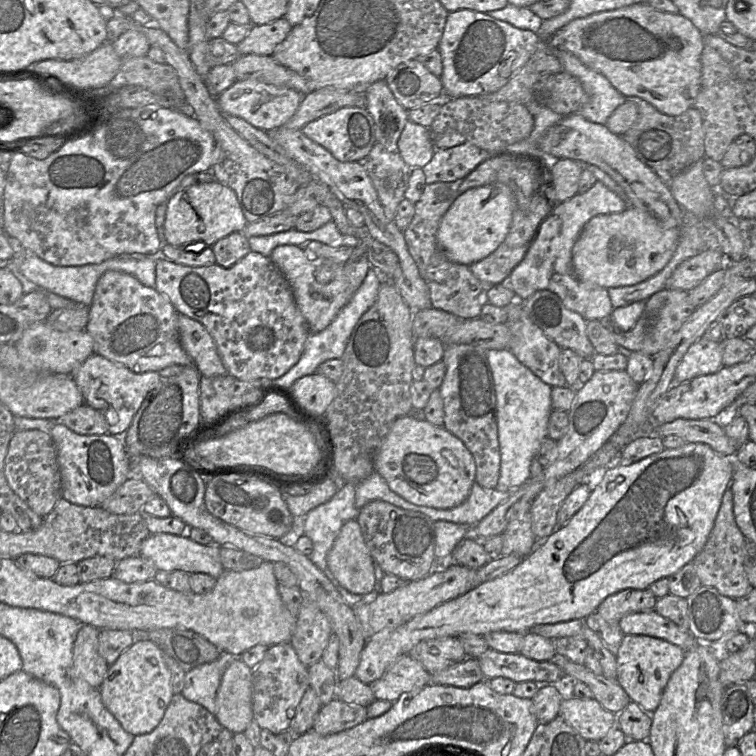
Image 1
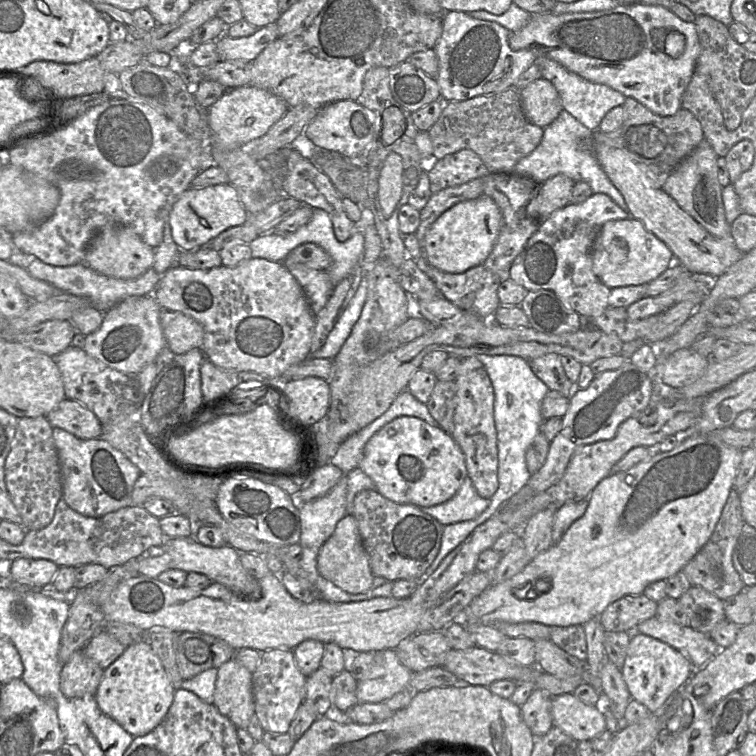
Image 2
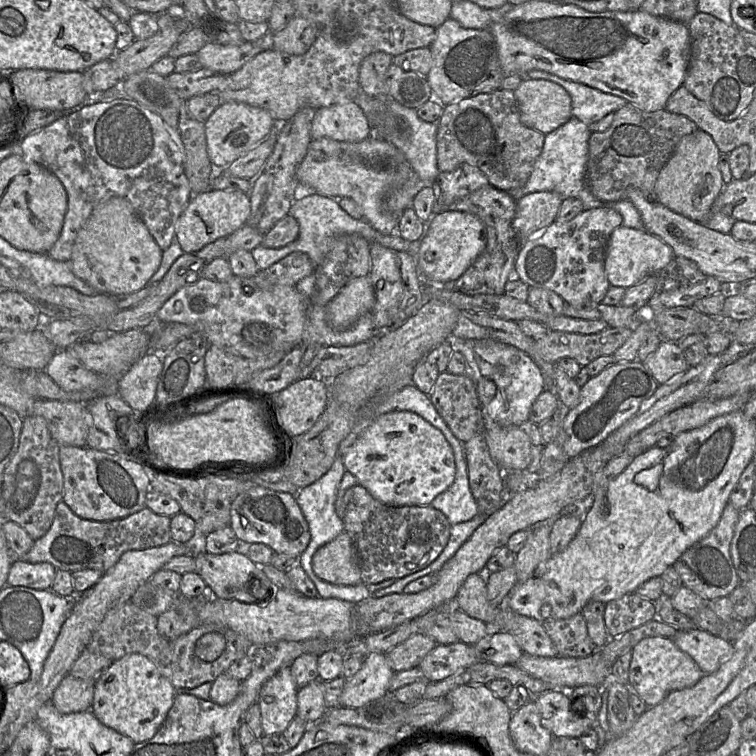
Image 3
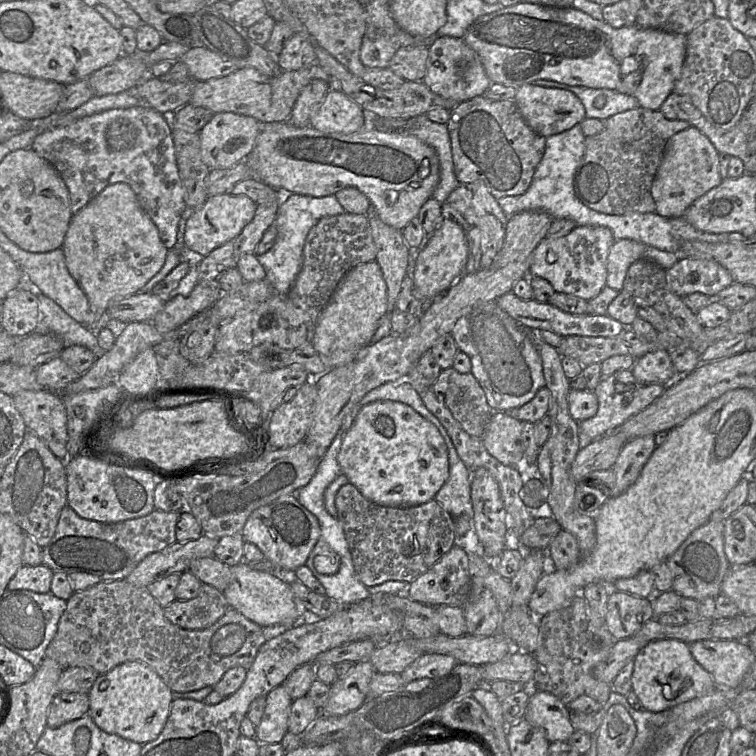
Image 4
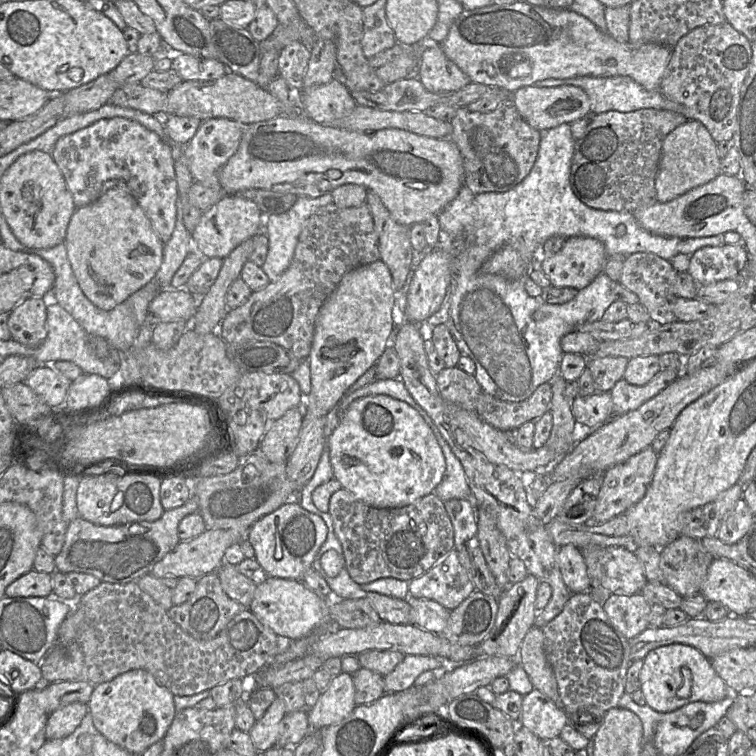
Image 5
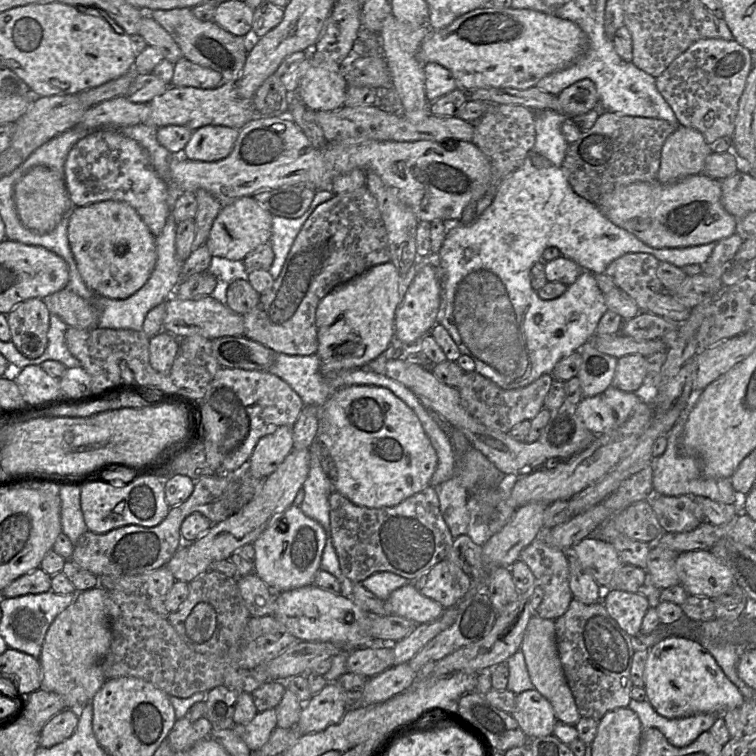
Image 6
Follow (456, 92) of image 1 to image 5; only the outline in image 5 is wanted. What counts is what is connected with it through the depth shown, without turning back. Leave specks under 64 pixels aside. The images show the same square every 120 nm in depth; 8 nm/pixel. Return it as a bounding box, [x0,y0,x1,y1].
[417,43,469,92]

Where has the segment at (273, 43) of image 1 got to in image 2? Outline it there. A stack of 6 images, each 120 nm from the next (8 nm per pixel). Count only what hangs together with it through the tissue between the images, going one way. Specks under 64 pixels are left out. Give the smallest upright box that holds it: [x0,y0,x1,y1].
[216,22,278,62]

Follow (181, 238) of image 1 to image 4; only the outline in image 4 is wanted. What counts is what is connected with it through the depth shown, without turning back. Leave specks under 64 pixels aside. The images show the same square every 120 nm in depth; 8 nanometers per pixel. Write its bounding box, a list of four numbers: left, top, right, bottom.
[185,194,257,257]

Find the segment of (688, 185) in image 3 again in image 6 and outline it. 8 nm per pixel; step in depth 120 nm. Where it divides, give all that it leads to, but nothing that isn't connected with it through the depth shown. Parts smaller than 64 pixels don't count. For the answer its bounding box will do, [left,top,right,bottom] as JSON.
[657,126,712,184]

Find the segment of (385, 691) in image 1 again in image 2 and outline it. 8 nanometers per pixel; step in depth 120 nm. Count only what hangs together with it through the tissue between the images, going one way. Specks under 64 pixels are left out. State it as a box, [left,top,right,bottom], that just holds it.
[357,649,415,703]

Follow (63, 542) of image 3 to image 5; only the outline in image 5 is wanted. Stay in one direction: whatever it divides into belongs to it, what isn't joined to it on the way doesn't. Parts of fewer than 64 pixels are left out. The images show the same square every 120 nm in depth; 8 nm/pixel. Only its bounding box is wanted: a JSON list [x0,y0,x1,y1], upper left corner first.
[55,496,198,583]

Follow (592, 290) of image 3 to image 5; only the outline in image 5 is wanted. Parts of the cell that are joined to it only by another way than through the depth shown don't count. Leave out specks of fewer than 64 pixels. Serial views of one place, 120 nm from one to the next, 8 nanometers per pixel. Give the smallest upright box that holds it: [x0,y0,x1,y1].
[539,237,608,290]

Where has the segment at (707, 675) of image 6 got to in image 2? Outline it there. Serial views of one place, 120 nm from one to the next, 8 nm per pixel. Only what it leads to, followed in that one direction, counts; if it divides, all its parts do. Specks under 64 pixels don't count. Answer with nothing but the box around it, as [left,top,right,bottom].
[621,632,695,713]

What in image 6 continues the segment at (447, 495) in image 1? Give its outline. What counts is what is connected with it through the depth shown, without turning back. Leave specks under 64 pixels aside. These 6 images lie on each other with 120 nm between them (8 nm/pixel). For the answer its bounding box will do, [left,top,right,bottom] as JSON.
[316,385,438,508]

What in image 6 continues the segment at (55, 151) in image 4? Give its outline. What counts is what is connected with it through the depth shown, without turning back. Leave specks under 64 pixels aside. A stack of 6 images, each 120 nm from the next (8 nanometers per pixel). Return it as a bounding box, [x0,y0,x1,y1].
[64,128,168,237]

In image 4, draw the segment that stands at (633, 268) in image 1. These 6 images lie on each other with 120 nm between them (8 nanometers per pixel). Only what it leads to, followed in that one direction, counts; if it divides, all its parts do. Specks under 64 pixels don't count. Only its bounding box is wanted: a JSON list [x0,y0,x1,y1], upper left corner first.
[606,240,679,291]

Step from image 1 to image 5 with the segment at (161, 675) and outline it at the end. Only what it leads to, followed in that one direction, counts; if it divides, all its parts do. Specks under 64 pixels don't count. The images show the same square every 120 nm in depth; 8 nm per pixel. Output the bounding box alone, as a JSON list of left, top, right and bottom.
[87,670,177,754]

